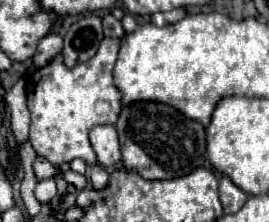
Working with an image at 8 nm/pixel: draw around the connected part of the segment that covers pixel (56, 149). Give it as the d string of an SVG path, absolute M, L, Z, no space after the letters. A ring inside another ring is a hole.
M104 39L98 53L86 61L76 65L72 71L62 63L62 57L54 57L46 67L36 69L28 79L26 79L26 93L28 93L28 109L30 109L30 143L34 147L34 151L48 159L52 165L62 165L62 163L70 163L72 159L84 159L86 163L90 163L93 171L97 172L91 178L92 187L101 190L107 185L108 175L100 175L98 170L101 167L97 164L96 155L90 147L88 141L88 133L92 127L96 125L106 125L106 123L114 123L120 109L122 109L122 93L120 89L114 85L114 61L118 59L118 49L120 49L120 39Z

